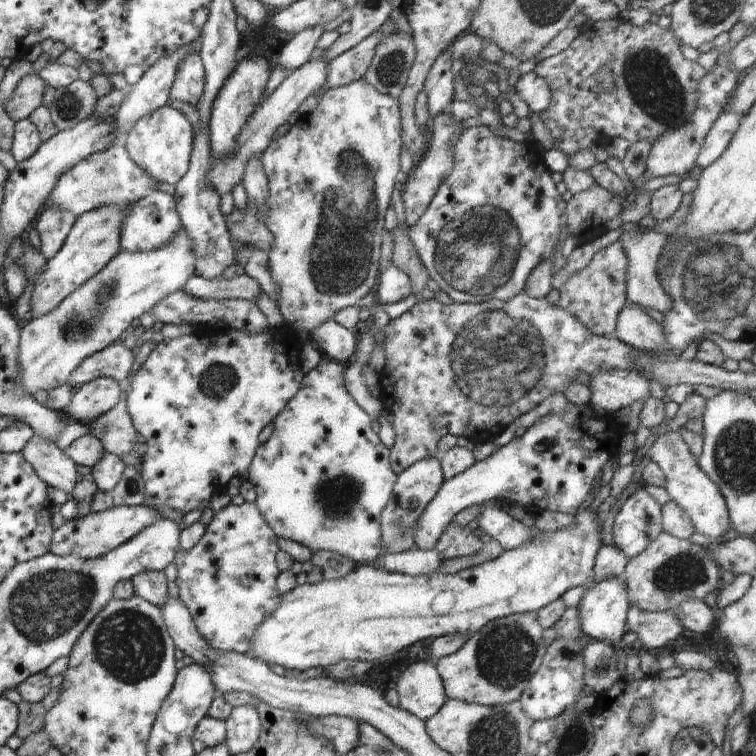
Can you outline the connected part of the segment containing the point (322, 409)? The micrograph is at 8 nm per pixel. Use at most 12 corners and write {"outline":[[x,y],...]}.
{"outline":[[324,357],[246,479],[278,538],[372,565],[397,474]]}

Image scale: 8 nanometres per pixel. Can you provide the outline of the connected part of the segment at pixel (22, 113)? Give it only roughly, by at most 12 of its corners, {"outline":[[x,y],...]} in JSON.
{"outline":[[23,76],[3,110],[14,122],[42,105],[45,82]]}

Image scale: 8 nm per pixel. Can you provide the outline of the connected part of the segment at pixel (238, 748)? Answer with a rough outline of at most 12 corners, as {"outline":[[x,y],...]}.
{"outline":[[256,706],[233,707],[225,720],[232,755],[245,753],[261,729]]}

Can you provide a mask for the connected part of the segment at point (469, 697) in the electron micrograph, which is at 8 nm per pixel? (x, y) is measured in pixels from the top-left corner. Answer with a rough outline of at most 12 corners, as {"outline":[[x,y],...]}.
{"outline":[[537,612],[434,663],[448,699],[518,701],[547,646]]}

